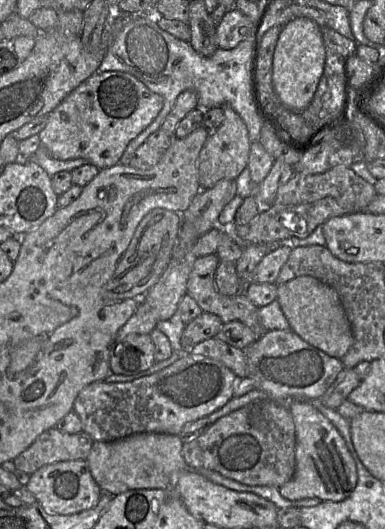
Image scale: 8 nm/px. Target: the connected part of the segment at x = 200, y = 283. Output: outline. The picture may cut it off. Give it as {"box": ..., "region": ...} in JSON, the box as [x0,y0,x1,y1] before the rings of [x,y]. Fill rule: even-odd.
{"box":[187,254,267,339],"region":[[[217,254],[196,258],[187,282],[187,293],[197,302],[203,312],[217,315],[223,323],[241,322],[249,327],[259,339],[267,332],[259,320],[259,307],[247,298],[244,290],[236,295],[227,296],[219,293],[216,289],[214,280],[219,262]]]}

